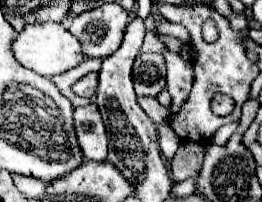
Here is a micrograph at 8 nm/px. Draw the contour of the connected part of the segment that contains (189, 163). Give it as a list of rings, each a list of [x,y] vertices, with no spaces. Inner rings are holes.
[[[181,142],[173,160],[171,160],[171,174],[175,182],[183,182],[187,178],[195,178],[201,170],[201,162],[205,156],[205,146],[195,142]]]

